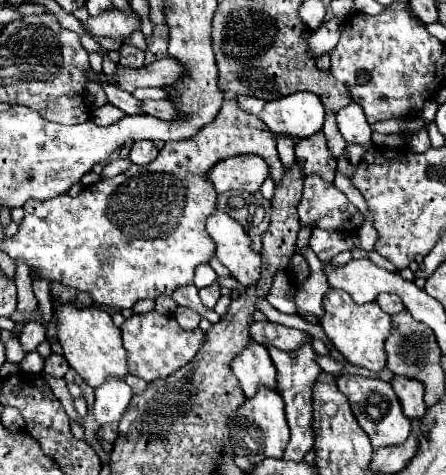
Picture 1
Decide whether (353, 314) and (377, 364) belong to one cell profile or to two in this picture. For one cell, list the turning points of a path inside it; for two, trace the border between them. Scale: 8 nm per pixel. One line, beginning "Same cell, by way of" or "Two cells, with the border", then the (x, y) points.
Same cell, by way of (364, 340)

